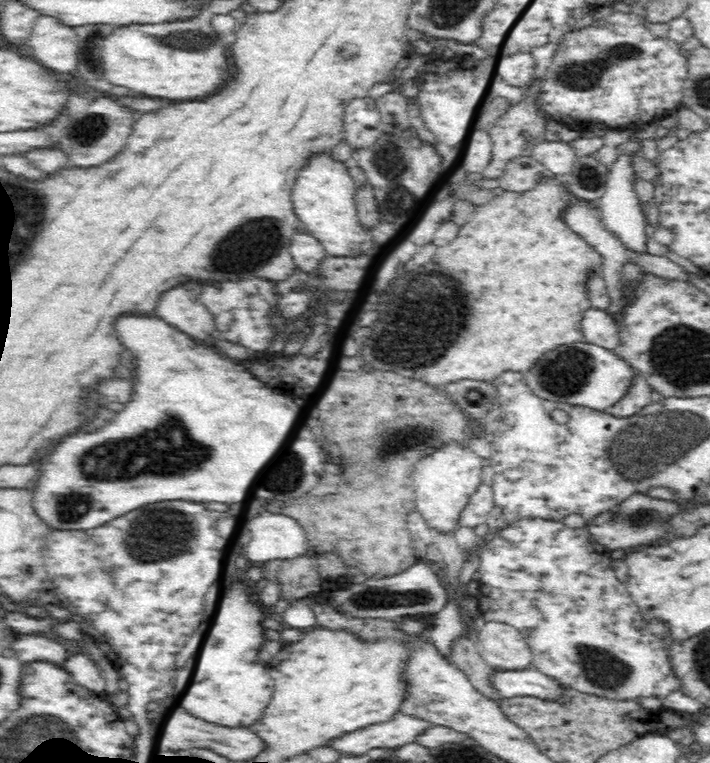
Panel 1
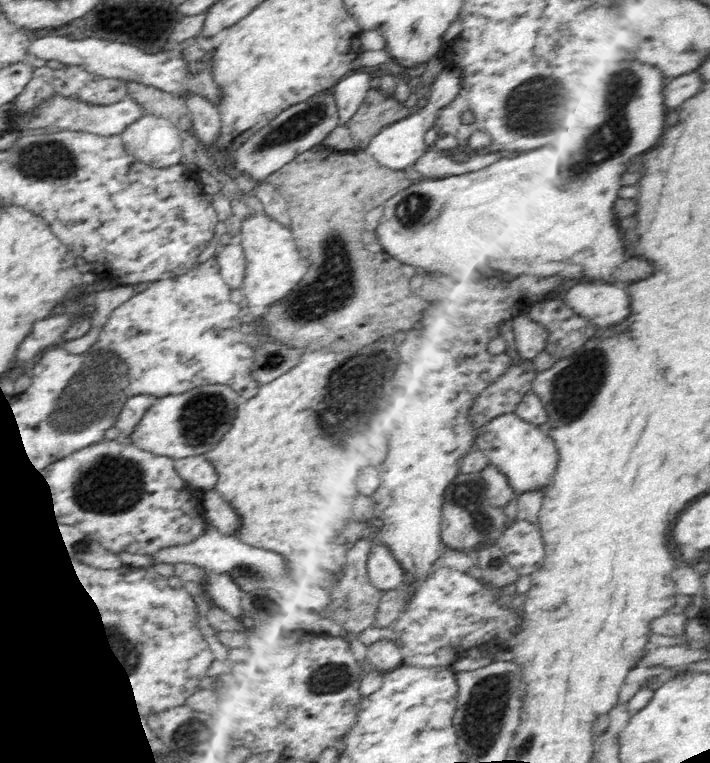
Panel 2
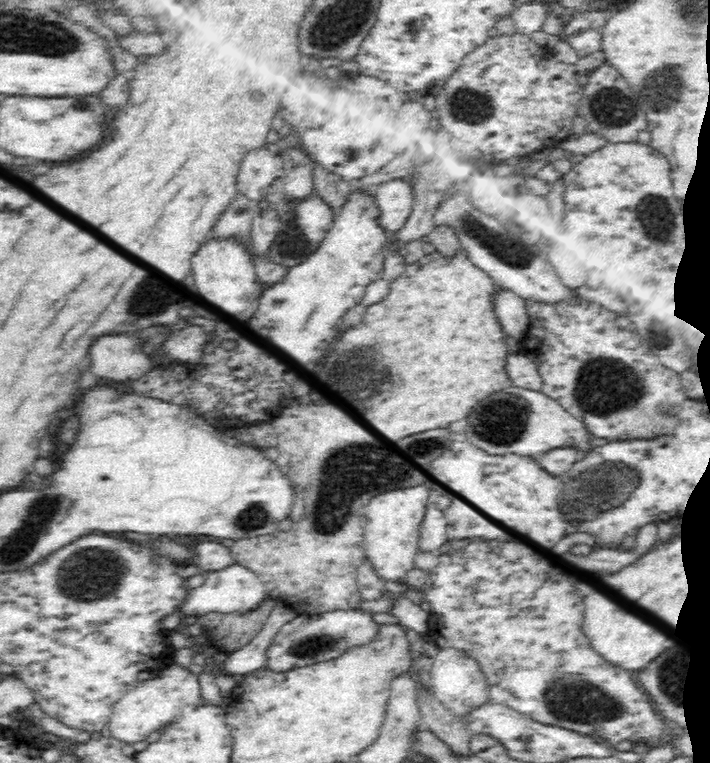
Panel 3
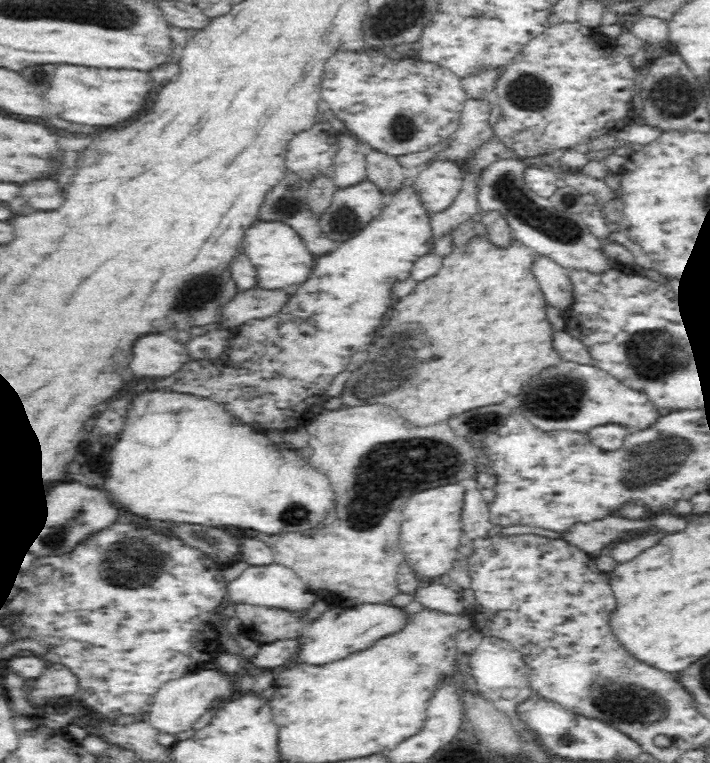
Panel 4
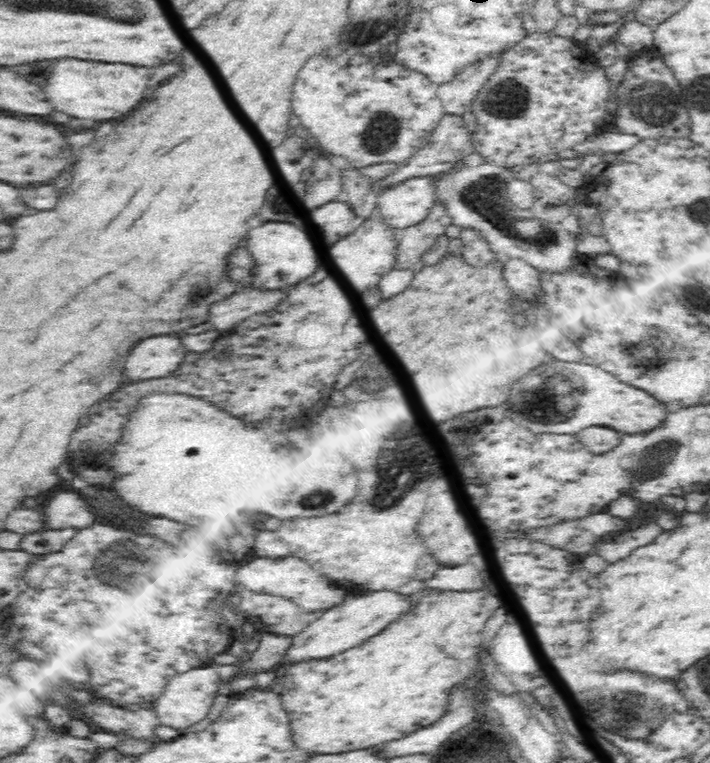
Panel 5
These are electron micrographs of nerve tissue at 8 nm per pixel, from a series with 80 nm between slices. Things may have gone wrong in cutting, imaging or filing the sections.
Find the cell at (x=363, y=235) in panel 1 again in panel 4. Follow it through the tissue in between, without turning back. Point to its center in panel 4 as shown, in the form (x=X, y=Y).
(x=281, y=262)

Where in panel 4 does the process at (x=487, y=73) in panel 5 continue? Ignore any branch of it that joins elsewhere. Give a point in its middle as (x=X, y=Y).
(x=481, y=86)

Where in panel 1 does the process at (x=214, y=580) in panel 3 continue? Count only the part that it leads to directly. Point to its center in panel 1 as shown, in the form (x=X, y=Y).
(x=273, y=536)

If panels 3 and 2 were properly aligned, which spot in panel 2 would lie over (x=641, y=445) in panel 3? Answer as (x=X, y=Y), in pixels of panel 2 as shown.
(x=66, y=450)

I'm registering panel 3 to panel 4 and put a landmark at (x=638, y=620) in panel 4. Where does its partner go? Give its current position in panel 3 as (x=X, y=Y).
(x=599, y=619)

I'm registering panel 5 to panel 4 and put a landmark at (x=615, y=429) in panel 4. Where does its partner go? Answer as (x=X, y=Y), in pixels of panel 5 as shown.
(x=614, y=429)

